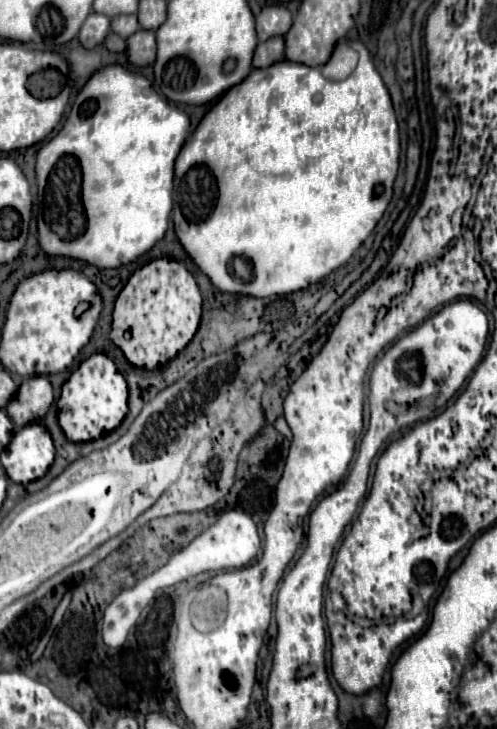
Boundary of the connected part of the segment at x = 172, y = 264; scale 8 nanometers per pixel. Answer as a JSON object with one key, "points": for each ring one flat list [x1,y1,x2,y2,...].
{"points":[[159,258,137,270,117,296,111,340,139,368,153,370,175,358,193,338,202,316,202,296,193,274,171,258]]}

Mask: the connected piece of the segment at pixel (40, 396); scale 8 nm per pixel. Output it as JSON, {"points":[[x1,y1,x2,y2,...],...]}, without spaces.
{"points":[[33,376,21,382,17,394,7,404,7,414,17,426,43,420,53,402,53,388,45,376]]}

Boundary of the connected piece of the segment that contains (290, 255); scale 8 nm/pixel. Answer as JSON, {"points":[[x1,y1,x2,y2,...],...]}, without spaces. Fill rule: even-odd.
{"points":[[355,42,359,52,359,62,353,74,345,80,331,82,321,74,321,68,309,68,305,64,281,60,269,68,251,70,251,74,239,84,223,94,223,98,203,116,197,130,183,144,175,160,175,188,173,188,173,224,175,234,193,262,209,276,215,288,231,294,249,294,255,298,265,298,273,294,291,294,319,282,335,268,343,266,353,252,363,244,369,232,375,228,383,216,399,168,400,137,398,122,389,92,373,66,369,50]]}

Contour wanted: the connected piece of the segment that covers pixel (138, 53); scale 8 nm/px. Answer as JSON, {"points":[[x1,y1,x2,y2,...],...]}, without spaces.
{"points":[[139,30,127,38,127,54,135,66,147,66,155,62,155,32]]}

